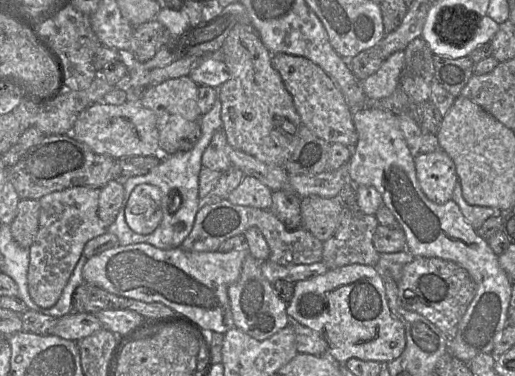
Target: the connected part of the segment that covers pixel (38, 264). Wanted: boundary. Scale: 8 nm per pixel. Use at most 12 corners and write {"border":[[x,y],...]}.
{"border":[[100,189],[39,199],[30,297],[58,302],[85,244],[107,231]]}

